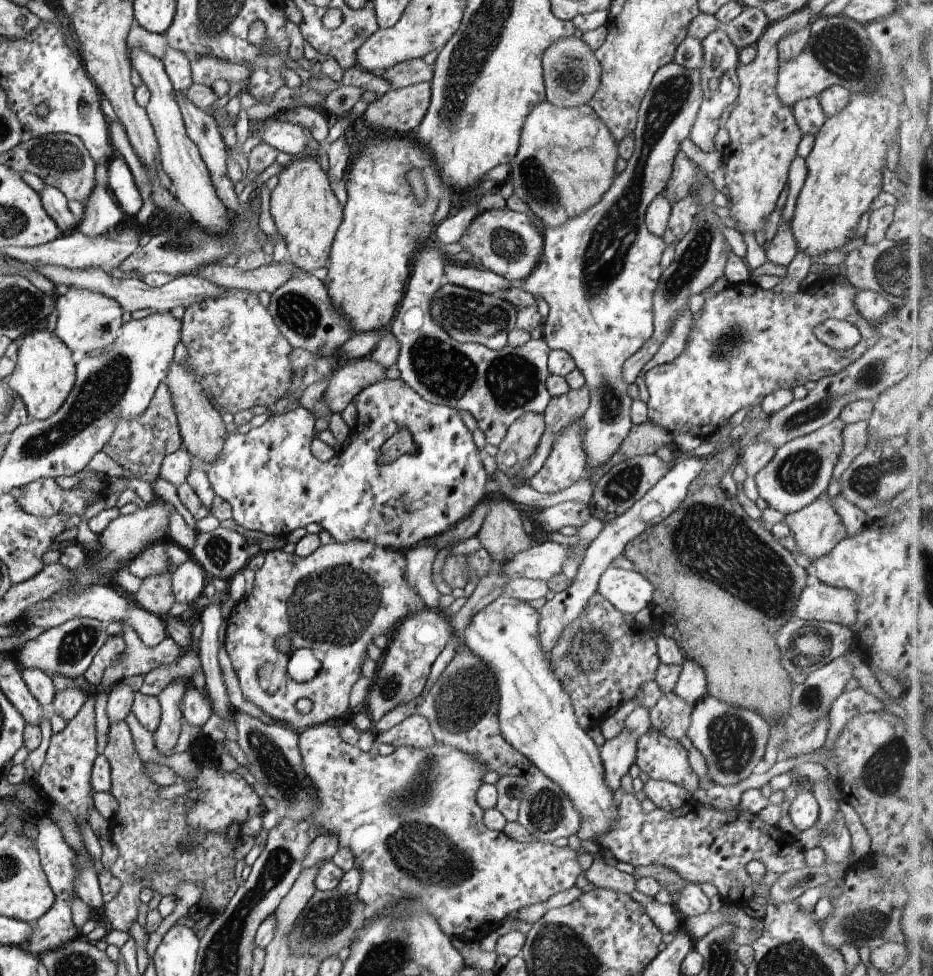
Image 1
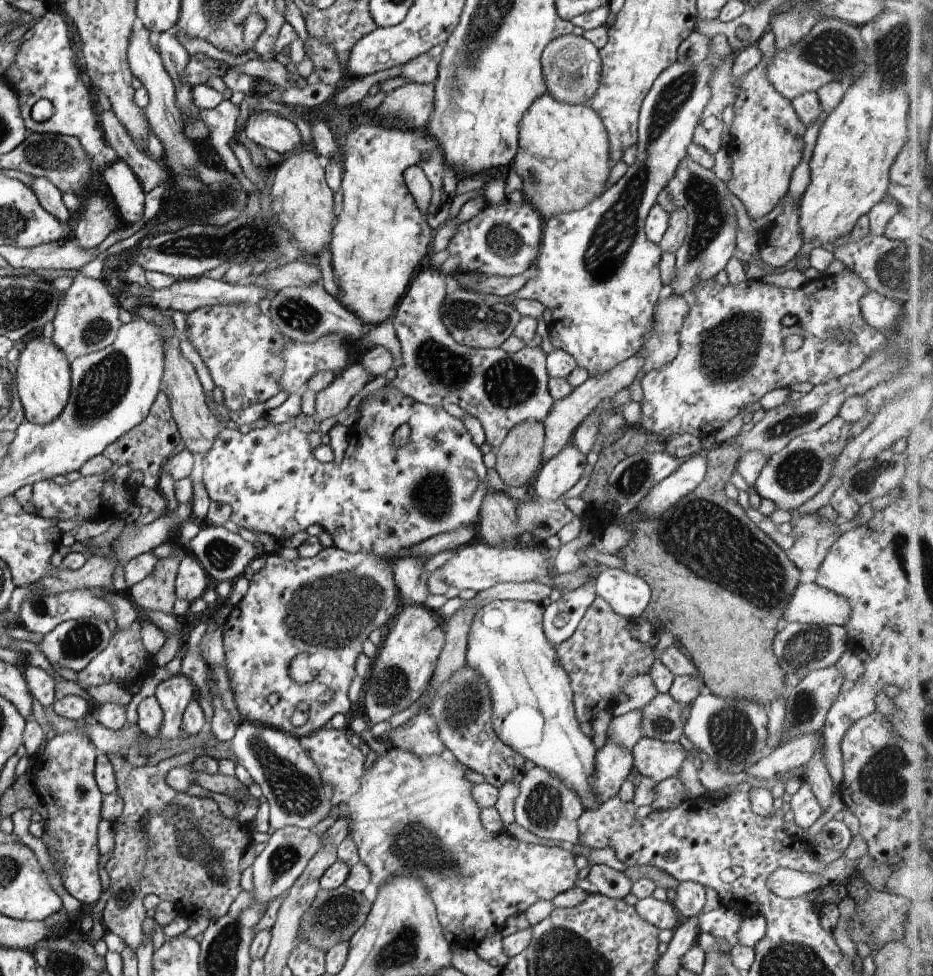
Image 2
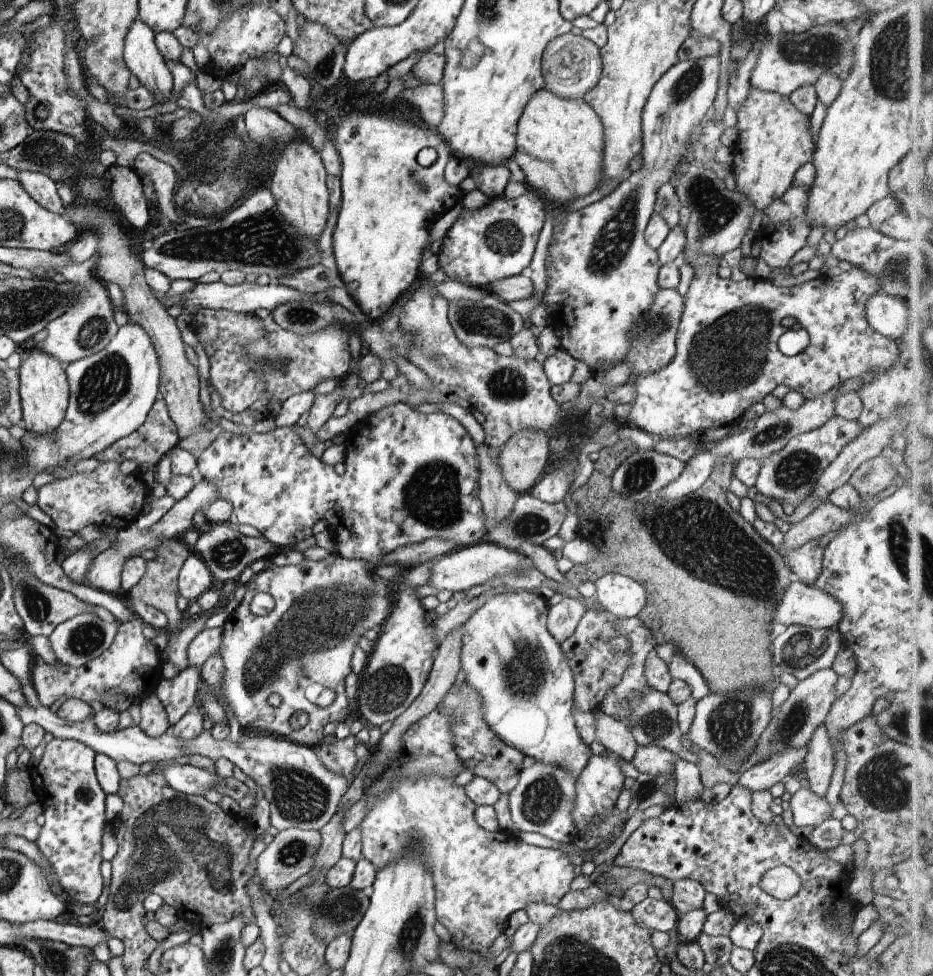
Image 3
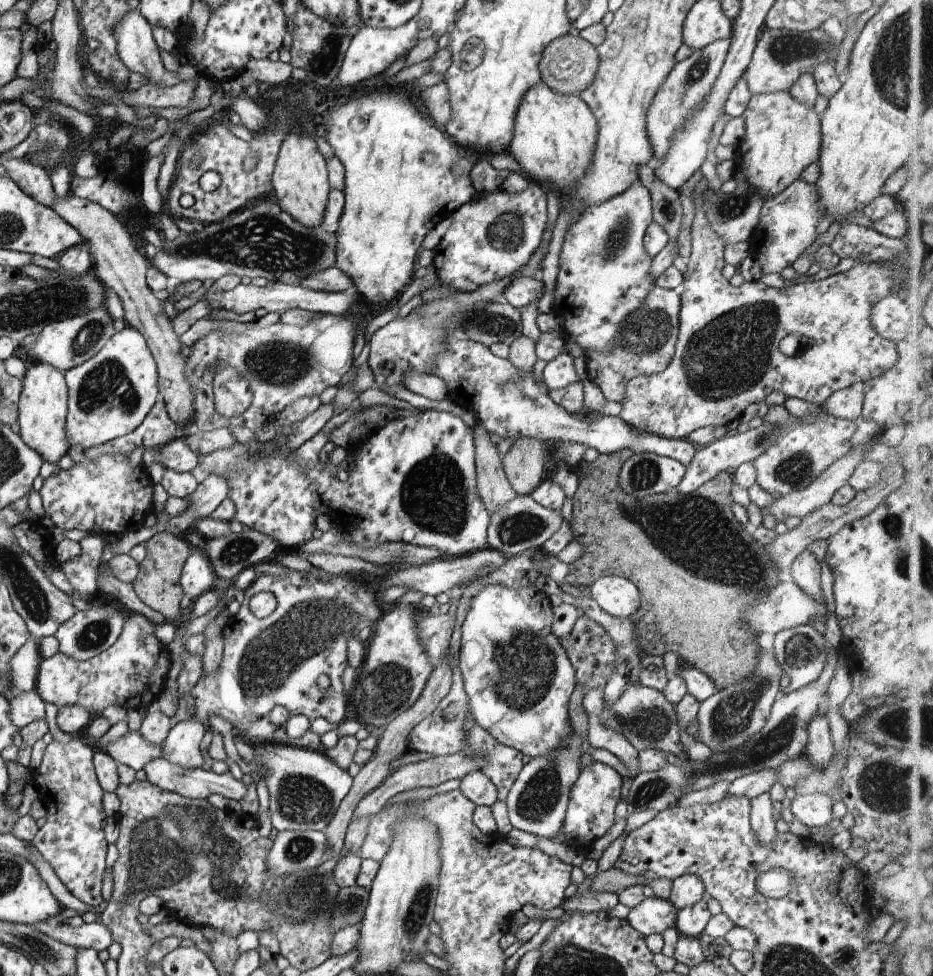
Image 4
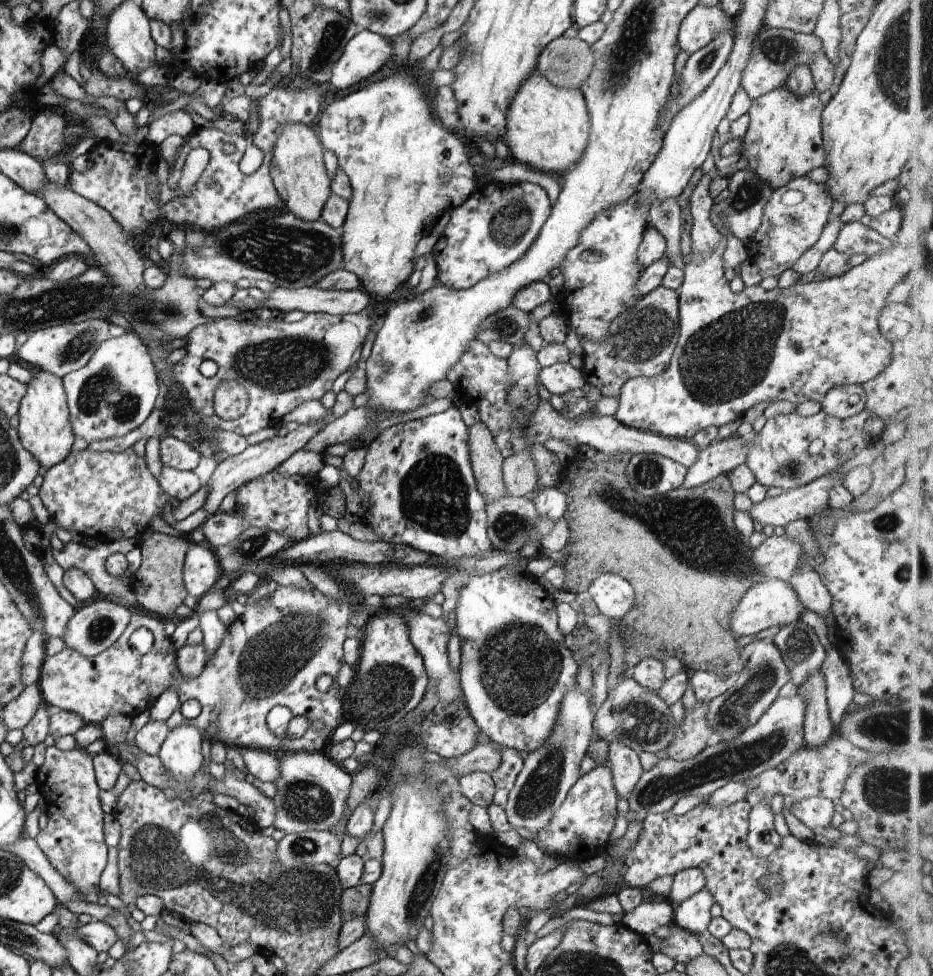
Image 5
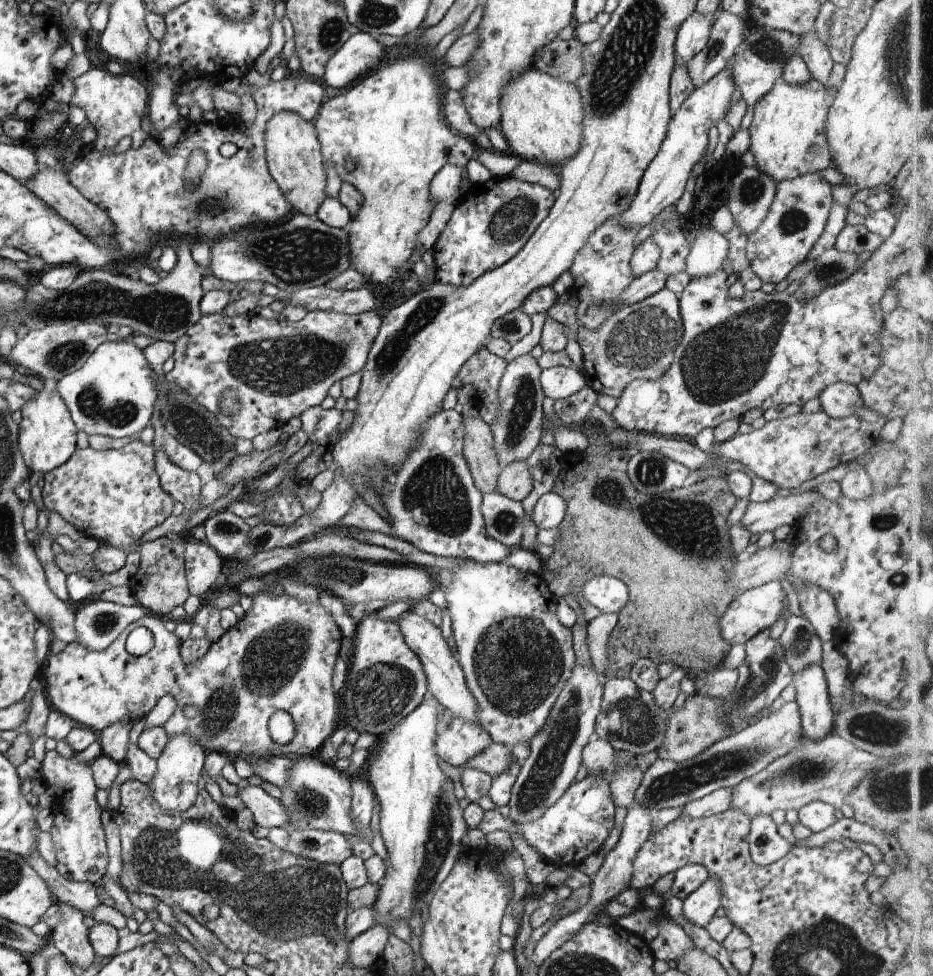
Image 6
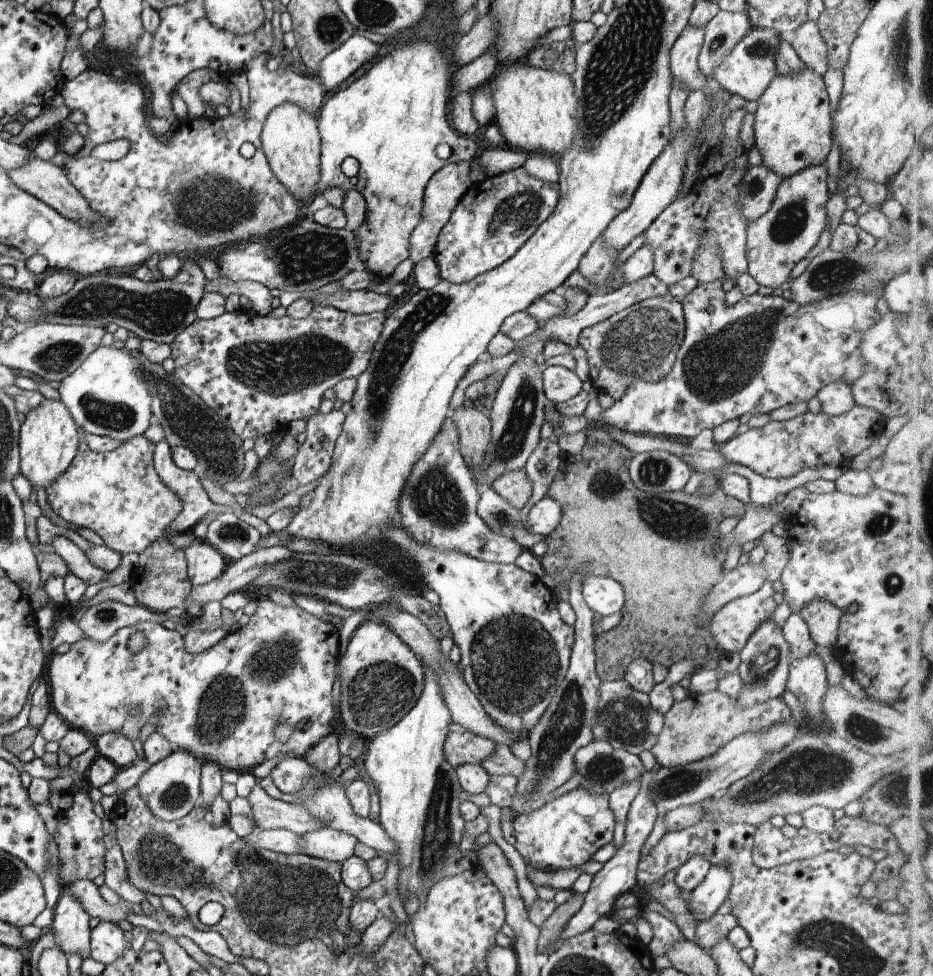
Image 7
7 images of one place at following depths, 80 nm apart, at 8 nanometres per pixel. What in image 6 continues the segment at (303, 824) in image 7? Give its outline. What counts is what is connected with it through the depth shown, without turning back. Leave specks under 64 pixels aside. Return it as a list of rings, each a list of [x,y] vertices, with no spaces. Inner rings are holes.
[[[247,785],[237,790],[236,796],[240,796],[245,807],[252,812],[255,826],[271,829],[287,823],[288,816],[283,804],[261,787]]]

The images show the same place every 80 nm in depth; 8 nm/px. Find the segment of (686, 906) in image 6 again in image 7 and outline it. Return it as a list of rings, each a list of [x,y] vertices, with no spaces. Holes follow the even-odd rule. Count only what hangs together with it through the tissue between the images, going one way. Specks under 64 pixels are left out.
[[[712,864],[701,884],[690,893],[690,910],[702,920],[716,915],[716,911],[730,894],[732,874],[726,864]]]

